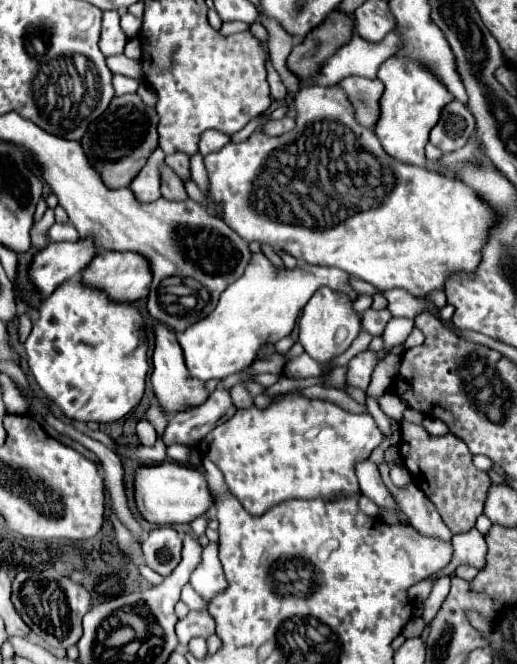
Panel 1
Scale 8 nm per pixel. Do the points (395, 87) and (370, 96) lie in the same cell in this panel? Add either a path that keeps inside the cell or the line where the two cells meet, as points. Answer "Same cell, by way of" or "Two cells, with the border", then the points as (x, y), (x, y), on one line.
Two cells, with the border (373, 129), (374, 124), (378, 121), (379, 118), (380, 98), (382, 97), (383, 91), (385, 90), (383, 82), (377, 79)

